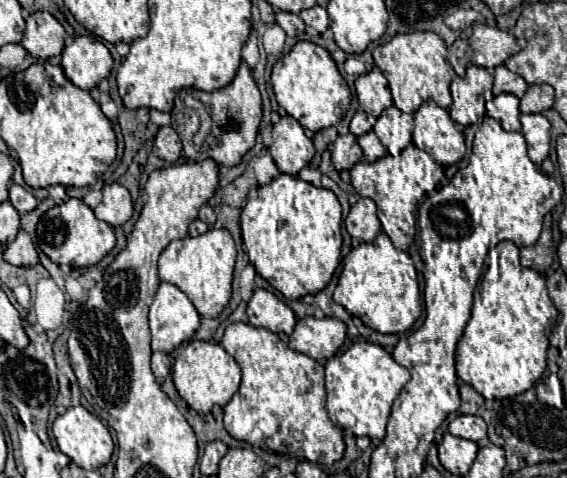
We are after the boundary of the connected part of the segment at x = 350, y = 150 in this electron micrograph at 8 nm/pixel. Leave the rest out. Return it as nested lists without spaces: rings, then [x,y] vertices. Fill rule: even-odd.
[[[351,133],[339,135],[331,147],[331,159],[333,159],[333,165],[337,171],[351,169],[355,163],[359,163],[363,159],[363,153],[357,143],[357,137]]]

